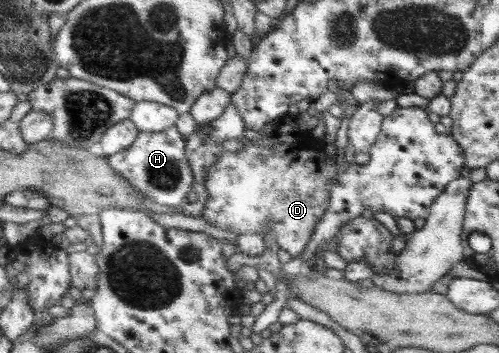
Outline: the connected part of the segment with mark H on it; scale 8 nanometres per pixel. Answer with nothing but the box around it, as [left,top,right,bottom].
[107,126,196,207]

